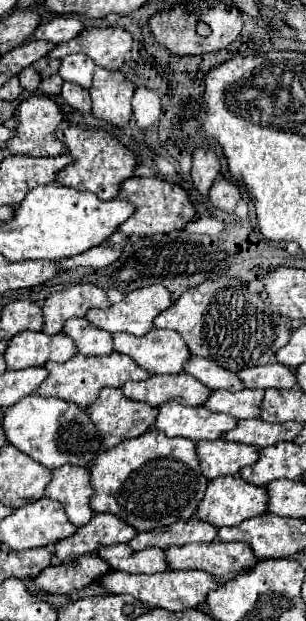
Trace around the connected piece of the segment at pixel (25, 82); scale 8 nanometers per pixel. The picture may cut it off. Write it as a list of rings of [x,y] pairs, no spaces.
[[[27,67],[27,69],[23,69],[19,75],[19,81],[21,81],[21,87],[23,89],[27,89],[27,91],[37,91],[37,85],[39,85],[39,81],[41,81],[41,77],[39,77],[39,73],[33,69],[33,67]]]

